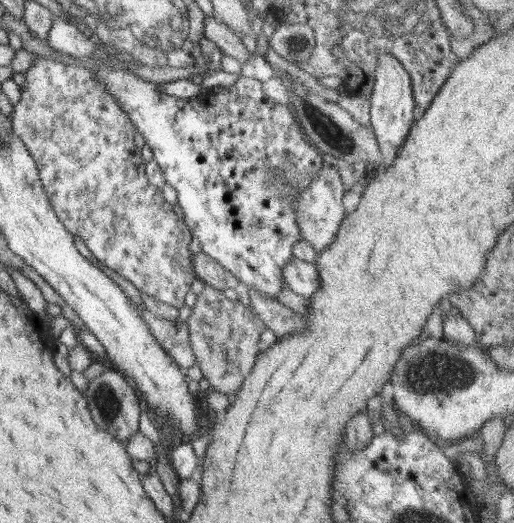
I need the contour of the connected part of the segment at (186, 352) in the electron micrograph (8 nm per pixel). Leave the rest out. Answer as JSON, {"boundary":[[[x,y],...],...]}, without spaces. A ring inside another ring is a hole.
{"boundary":[[[138,309],[138,313],[144,322],[147,322],[147,326],[149,326],[156,341],[179,364],[179,367],[185,370],[196,364],[196,357],[188,339],[189,327],[187,323],[179,318],[170,322],[163,321],[147,309]]]}

